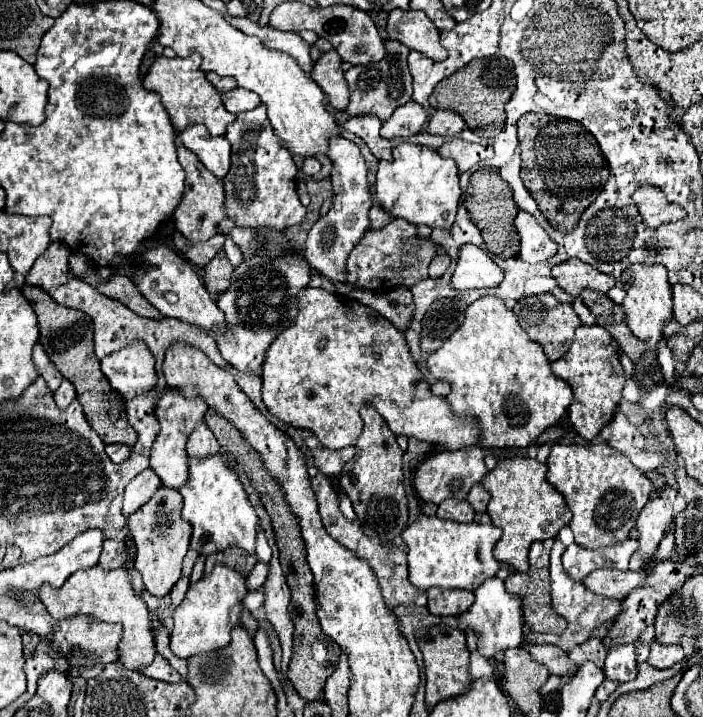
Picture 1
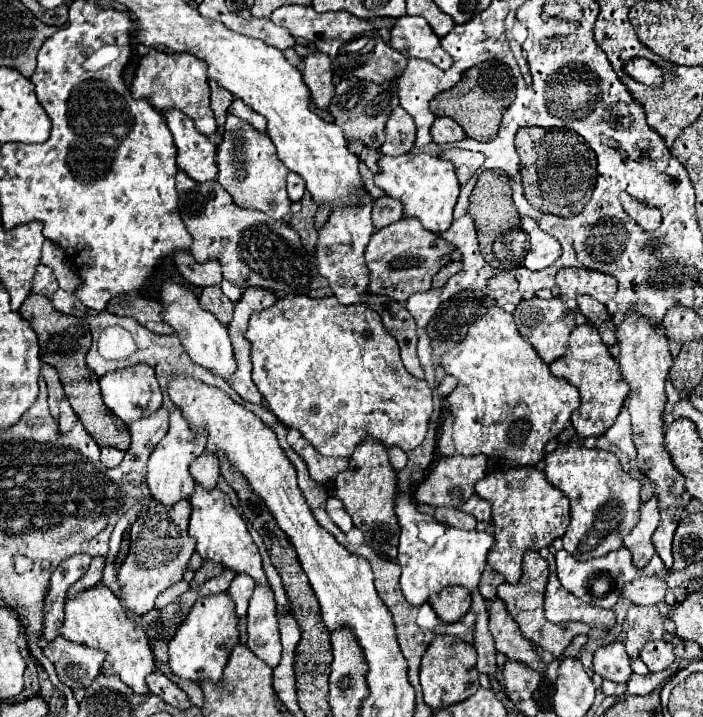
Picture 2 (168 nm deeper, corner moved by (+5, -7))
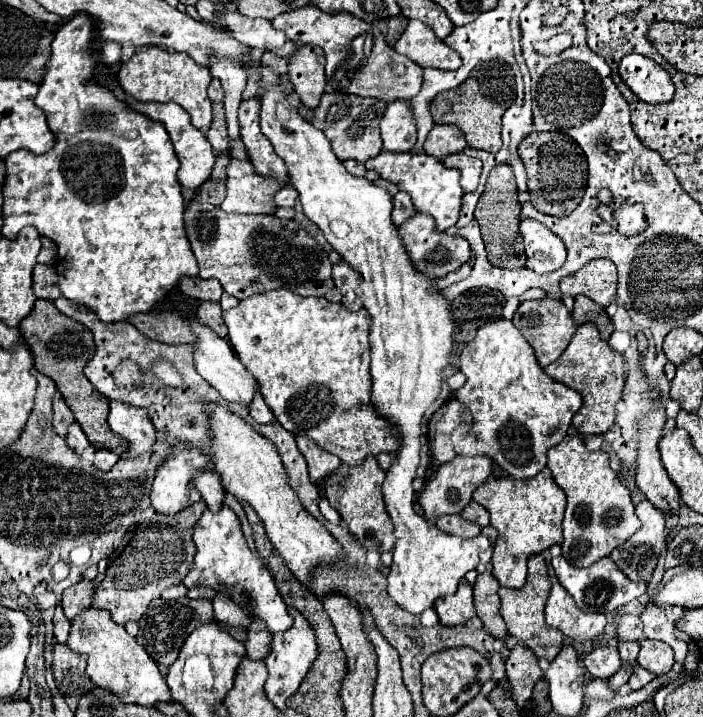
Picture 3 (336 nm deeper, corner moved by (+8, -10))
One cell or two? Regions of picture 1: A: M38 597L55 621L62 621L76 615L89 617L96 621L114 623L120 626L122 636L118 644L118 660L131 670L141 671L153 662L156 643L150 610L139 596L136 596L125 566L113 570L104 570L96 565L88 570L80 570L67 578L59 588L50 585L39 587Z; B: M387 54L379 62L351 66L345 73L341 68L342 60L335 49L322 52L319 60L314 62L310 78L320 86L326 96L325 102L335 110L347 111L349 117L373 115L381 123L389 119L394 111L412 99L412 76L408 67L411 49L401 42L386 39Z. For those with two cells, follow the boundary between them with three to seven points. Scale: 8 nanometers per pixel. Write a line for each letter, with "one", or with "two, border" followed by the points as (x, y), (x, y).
A: one
B: two, border (344, 73), (344, 82), (349, 94), (346, 109)

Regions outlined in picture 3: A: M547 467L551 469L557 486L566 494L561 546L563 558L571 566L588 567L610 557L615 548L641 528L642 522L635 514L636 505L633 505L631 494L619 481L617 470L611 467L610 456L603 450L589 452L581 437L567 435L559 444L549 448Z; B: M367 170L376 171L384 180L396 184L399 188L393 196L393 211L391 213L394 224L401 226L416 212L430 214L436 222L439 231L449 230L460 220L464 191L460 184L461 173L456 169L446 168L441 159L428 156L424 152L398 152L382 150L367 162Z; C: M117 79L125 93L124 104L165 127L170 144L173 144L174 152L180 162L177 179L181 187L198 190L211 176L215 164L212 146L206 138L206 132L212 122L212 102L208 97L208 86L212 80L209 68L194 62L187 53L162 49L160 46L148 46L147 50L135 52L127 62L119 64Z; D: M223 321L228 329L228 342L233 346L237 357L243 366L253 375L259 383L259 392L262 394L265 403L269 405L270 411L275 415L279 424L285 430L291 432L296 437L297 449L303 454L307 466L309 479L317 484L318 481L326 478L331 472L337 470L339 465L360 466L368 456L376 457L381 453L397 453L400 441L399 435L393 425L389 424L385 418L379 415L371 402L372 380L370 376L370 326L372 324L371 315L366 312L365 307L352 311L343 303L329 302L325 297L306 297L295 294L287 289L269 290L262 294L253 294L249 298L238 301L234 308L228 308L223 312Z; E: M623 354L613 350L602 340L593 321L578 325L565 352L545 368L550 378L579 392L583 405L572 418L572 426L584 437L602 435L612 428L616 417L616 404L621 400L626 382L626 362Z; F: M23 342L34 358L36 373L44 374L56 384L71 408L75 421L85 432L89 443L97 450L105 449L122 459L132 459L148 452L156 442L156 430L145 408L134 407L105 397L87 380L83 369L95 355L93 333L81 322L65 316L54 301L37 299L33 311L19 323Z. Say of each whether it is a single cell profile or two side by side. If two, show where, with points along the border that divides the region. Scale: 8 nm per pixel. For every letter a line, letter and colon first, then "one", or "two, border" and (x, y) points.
A: one
B: two, border (400, 191), (405, 191), (411, 197), (416, 211)
C: two, border (125, 94), (129, 94), (139, 101), (174, 101), (189, 116), (190, 121), (205, 133)
D: two, border (296, 437), (298, 435), (306, 435), (321, 448), (333, 453), (342, 464)
E: one
F: two, border (110, 399), (107, 423), (127, 445), (121, 457)

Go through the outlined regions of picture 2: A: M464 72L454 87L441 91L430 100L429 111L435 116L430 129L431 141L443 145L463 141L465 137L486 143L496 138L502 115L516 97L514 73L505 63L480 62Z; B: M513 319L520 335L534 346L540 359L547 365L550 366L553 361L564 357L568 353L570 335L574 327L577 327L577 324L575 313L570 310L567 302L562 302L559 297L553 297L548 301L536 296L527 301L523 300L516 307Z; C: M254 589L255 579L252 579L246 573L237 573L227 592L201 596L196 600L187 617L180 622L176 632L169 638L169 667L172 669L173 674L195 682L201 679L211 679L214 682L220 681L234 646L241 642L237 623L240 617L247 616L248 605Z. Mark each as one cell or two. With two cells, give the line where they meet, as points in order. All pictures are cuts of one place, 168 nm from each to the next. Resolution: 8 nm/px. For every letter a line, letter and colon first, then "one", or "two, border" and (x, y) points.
A: two, border (435, 117), (449, 116), (461, 126), (466, 136)
B: one
C: two, border (227, 591), (233, 600), (235, 613), (239, 617)

